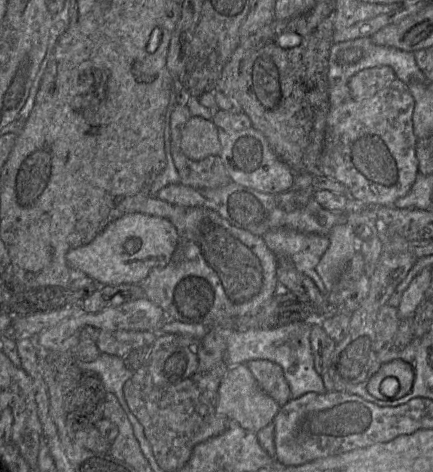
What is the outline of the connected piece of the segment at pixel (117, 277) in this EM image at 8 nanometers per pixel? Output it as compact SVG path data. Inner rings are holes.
M131 212L110 222L90 243L71 249L66 259L70 267L87 273L102 285L143 284L152 269L169 262L177 244L177 229L168 218Z

